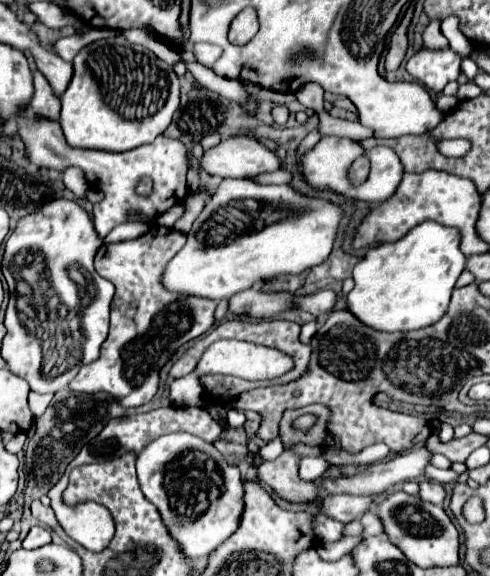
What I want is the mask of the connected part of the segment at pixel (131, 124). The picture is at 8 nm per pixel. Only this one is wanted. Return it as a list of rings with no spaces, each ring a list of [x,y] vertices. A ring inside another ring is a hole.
[[[115,35],[89,43],[75,55],[73,79],[67,91],[61,95],[61,103],[63,109],[59,123],[71,147],[123,153],[155,141],[155,137],[169,127],[171,117],[179,107],[179,79],[173,67],[157,59],[149,49],[127,41],[123,35]]]

